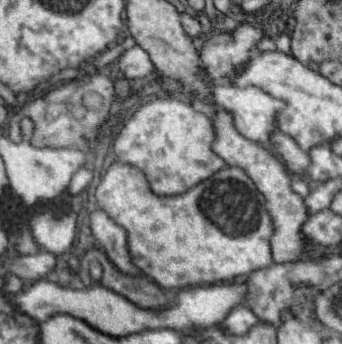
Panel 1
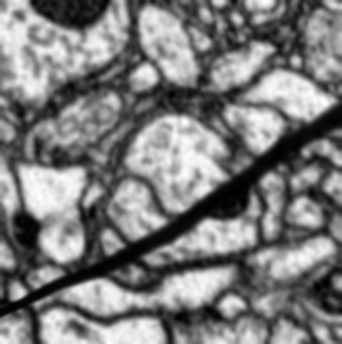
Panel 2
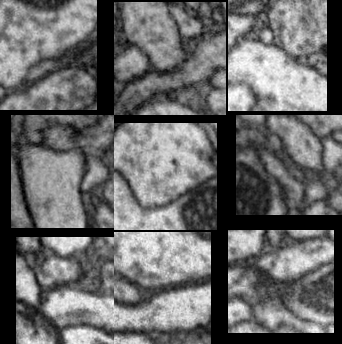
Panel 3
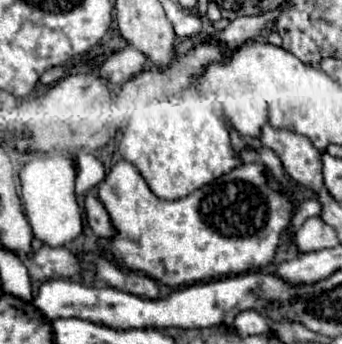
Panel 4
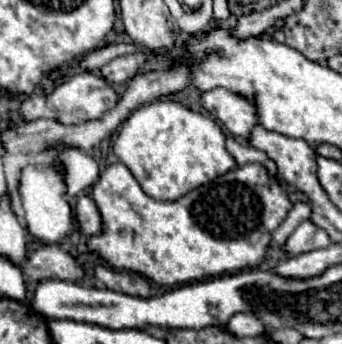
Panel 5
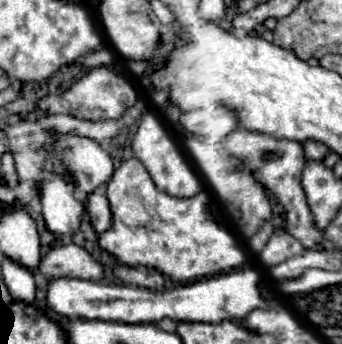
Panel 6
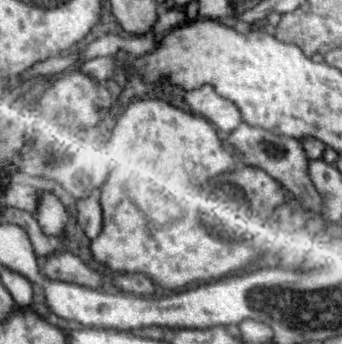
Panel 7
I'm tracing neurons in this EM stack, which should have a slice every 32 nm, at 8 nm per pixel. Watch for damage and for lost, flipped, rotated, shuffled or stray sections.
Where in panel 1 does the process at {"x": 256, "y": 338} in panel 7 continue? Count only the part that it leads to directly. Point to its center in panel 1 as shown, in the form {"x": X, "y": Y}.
{"x": 240, "y": 321}

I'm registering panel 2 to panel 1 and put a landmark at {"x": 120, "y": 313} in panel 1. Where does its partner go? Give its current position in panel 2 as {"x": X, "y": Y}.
{"x": 109, "y": 297}

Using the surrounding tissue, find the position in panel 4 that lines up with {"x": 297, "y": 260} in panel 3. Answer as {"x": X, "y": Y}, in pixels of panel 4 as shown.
{"x": 311, "y": 270}

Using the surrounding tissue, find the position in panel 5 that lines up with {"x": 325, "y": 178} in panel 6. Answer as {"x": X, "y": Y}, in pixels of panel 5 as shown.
{"x": 339, "y": 175}

